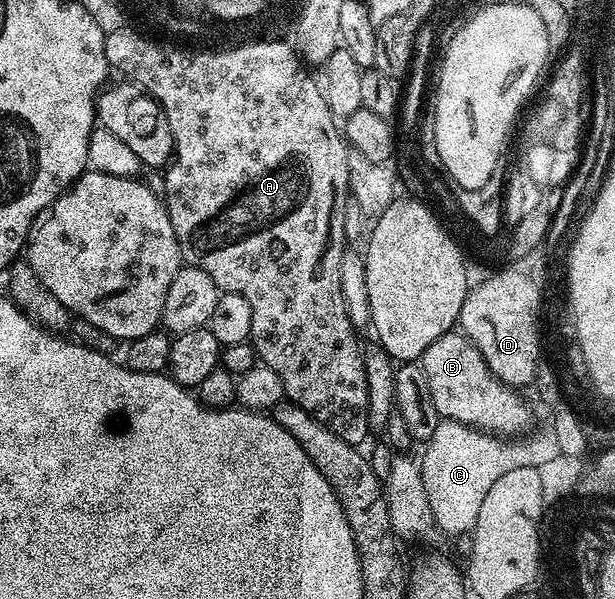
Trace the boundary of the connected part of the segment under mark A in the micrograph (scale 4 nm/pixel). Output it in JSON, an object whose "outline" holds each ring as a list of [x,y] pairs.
{"outline":[[[122,28],[115,32],[115,35],[105,35],[105,56],[107,63],[112,69],[115,68],[119,72],[124,72],[128,81],[134,82],[139,86],[144,93],[149,96],[153,96],[155,100],[162,106],[163,113],[169,118],[169,130],[173,134],[173,142],[175,143],[175,155],[170,164],[167,165],[164,175],[164,190],[165,190],[165,203],[167,205],[167,213],[169,218],[173,222],[173,230],[175,231],[175,237],[179,243],[179,255],[184,265],[191,265],[193,267],[199,267],[205,271],[209,278],[219,288],[220,293],[225,292],[236,292],[241,294],[241,298],[245,298],[245,302],[249,302],[249,307],[253,310],[253,326],[251,327],[251,338],[249,343],[255,348],[255,355],[265,366],[269,366],[275,373],[281,378],[283,383],[283,391],[286,399],[295,403],[299,407],[303,407],[305,411],[313,416],[317,422],[321,425],[328,427],[333,434],[337,435],[338,438],[344,439],[349,444],[356,446],[362,445],[362,440],[366,438],[367,432],[369,433],[368,417],[367,417],[367,382],[366,382],[366,366],[364,364],[364,349],[359,349],[359,340],[357,335],[357,329],[351,324],[350,319],[346,314],[345,298],[342,297],[341,280],[342,280],[342,256],[345,249],[345,241],[343,237],[343,214],[342,211],[337,207],[337,201],[348,195],[349,184],[349,158],[347,157],[349,151],[349,145],[345,139],[344,133],[337,125],[336,116],[329,110],[329,106],[325,102],[323,97],[323,89],[317,83],[313,77],[309,76],[308,69],[297,68],[295,60],[291,57],[291,52],[287,51],[287,48],[280,47],[278,44],[265,44],[259,45],[255,48],[244,48],[242,51],[230,52],[226,55],[221,51],[209,50],[209,52],[195,52],[195,50],[189,50],[188,52],[172,52],[166,51],[164,48],[157,48],[153,44],[144,43],[144,40],[140,40],[139,36],[132,35]]]}

